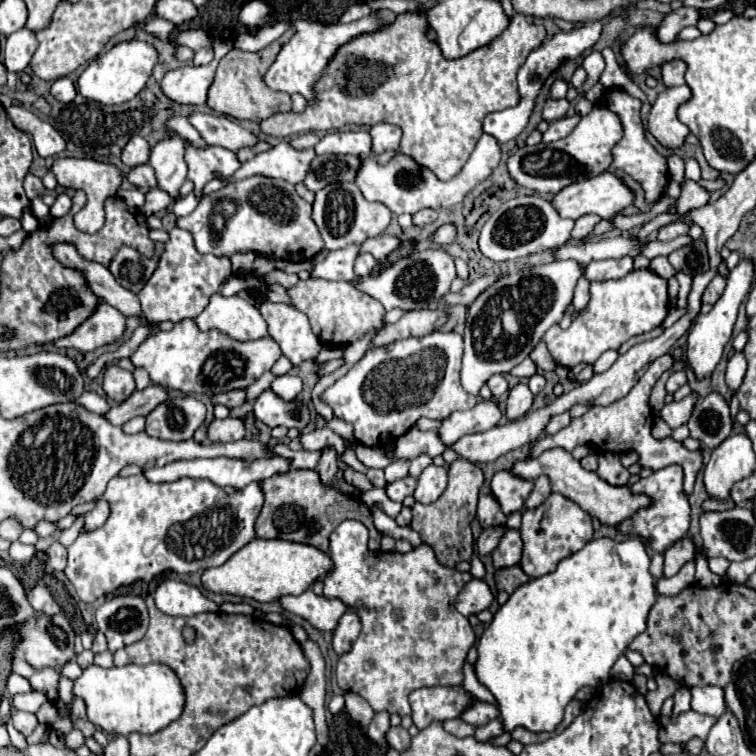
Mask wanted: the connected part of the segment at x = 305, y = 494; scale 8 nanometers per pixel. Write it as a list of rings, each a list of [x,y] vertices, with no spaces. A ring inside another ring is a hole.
[[[290,470],[262,480],[260,486],[264,492],[264,506],[256,520],[258,538],[280,538],[310,544],[326,552],[330,532],[344,520],[358,520],[370,530],[370,548],[374,552],[380,548],[382,534],[372,524],[370,508],[358,498],[342,494],[336,488],[324,488],[324,484],[320,484],[320,476],[316,470]]]

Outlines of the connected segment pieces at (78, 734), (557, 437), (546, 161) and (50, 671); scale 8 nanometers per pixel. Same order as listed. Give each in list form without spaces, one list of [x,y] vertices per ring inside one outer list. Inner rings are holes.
[[[73,728],[73,730],[66,735],[66,746],[75,751],[85,743],[85,740],[86,738],[82,732],[79,729]]]
[[[664,354],[660,358],[656,358],[650,368],[646,370],[646,374],[636,382],[636,386],[620,400],[612,402],[610,406],[592,406],[582,418],[574,418],[572,424],[568,428],[563,428],[554,435],[546,435],[544,438],[538,439],[536,444],[532,446],[529,457],[535,458],[540,456],[542,452],[553,448],[563,448],[568,452],[574,450],[576,444],[592,444],[592,446],[602,446],[604,444],[604,452],[626,452],[630,448],[636,448],[638,456],[640,456],[640,464],[644,468],[652,468],[652,470],[662,470],[670,464],[678,464],[684,470],[683,489],[686,494],[692,492],[694,488],[694,480],[698,470],[702,468],[702,454],[700,450],[690,452],[686,450],[680,442],[672,440],[672,438],[664,438],[664,440],[656,440],[652,436],[652,408],[648,404],[650,398],[650,390],[656,384],[656,380],[672,368],[672,356]]]
[[[594,106],[594,110],[580,118],[578,126],[562,140],[552,144],[536,144],[536,146],[522,146],[508,158],[508,174],[510,178],[528,190],[538,194],[556,194],[560,188],[576,182],[588,180],[596,174],[606,172],[608,164],[612,162],[610,150],[622,138],[620,118],[614,112],[608,112],[604,106]]]
[[[40,668],[36,670],[30,678],[28,678],[30,686],[38,692],[44,692],[48,696],[48,700],[52,700],[52,696],[58,696],[58,672],[54,668]]]

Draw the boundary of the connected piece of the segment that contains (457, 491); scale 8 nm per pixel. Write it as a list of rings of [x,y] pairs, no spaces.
[[[456,458],[448,466],[448,488],[444,490],[444,494],[434,504],[412,506],[410,526],[422,536],[424,544],[434,548],[436,558],[444,566],[456,566],[456,562],[462,560],[470,562],[470,556],[474,554],[474,538],[470,532],[470,522],[476,516],[476,504],[482,484],[484,484],[482,470],[464,458]]]

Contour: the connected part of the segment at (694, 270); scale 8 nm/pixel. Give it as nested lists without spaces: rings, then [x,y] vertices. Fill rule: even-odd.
[[[694,240],[690,246],[684,246],[668,256],[670,264],[676,268],[676,272],[684,272],[690,276],[702,274],[710,268],[706,244],[702,240]]]

